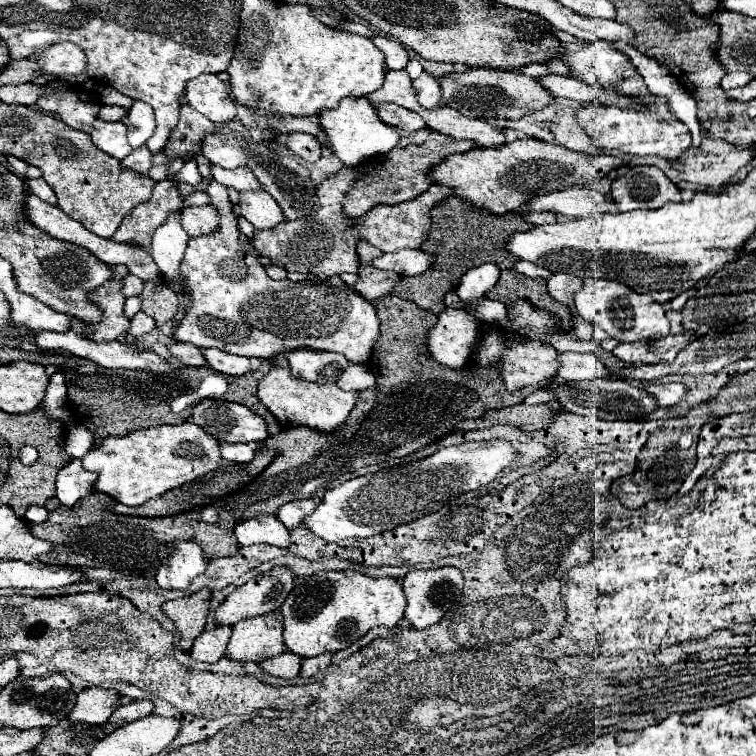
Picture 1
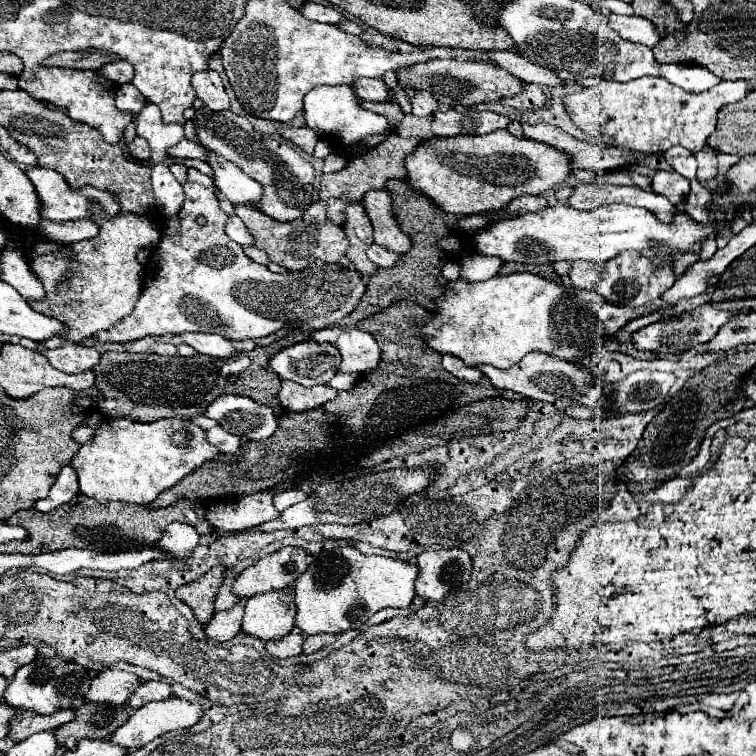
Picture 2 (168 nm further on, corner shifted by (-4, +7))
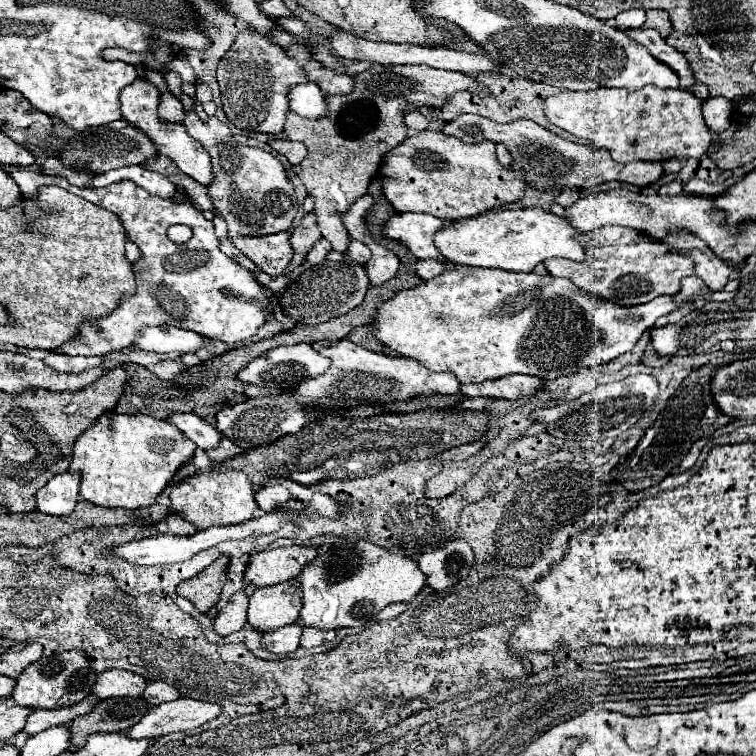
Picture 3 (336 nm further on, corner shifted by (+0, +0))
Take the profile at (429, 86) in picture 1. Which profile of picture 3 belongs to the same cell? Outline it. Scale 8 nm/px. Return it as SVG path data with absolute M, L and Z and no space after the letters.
M408 112L408 114L404 116L404 124L406 124L406 128L418 130L418 132L422 132L422 130L428 128L428 120L426 120L420 112Z

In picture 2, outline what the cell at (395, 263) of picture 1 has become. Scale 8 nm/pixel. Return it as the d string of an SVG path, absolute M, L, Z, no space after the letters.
M376 243L366 249L366 255L378 267L394 267L394 265L400 265L402 263L402 253L392 253L392 251L376 245Z

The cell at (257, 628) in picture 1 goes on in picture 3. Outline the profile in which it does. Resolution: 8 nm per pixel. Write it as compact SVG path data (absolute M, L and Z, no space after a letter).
M292 578L274 586L256 588L250 596L248 624L260 632L278 630L298 620L302 608L300 580Z

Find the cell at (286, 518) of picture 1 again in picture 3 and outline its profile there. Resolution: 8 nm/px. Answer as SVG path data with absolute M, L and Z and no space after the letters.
M264 484L264 486L258 486L254 498L262 510L272 512L278 506L282 506L288 500L288 496L290 496L290 492L282 484Z

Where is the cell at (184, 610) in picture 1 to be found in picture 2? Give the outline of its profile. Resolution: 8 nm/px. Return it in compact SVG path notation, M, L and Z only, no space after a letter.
M214 567L206 573L206 577L190 585L184 585L182 589L176 591L176 597L194 611L194 617L198 619L200 625L206 625L214 615L214 597L222 585L224 571L226 569L222 567Z

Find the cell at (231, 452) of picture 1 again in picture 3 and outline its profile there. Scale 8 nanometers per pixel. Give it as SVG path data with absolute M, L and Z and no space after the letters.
M170 412L168 420L202 450L216 448L218 442L222 440L222 434L218 430L214 430L208 422L204 422L200 416L192 414L192 412L186 412L186 414Z

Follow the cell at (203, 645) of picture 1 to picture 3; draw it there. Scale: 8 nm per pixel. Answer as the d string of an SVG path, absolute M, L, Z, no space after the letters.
M240 590L240 592L232 594L228 604L214 618L216 634L228 636L228 634L240 630L246 624L246 620L248 620L246 610L248 610L248 596L246 596L246 592Z

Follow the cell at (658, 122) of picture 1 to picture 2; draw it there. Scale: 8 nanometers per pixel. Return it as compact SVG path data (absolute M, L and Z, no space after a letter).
M640 77L628 83L602 81L592 89L566 95L564 105L570 119L596 141L636 153L664 153L674 145L682 145L692 153L700 151L714 131L716 113L726 103L736 103L752 91L752 83L720 81L702 93L688 93L662 77Z

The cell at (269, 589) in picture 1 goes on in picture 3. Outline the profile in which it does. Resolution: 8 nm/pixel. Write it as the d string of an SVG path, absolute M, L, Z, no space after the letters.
M288 546L288 548L274 548L254 554L248 568L246 568L246 584L252 586L272 586L278 582L286 582L302 572L310 560L318 556L314 546Z

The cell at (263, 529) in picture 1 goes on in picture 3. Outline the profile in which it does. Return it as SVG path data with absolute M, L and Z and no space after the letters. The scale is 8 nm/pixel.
M210 462L206 468L198 468L192 476L188 476L182 482L172 484L170 488L170 500L172 508L176 512L186 514L186 520L194 522L194 526L200 528L210 528L214 524L226 526L226 524L240 524L256 516L258 504L254 500L254 488L250 478L244 472L236 470L224 470L220 462Z

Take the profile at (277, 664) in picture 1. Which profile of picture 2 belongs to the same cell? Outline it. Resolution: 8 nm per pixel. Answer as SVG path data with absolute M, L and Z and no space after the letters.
M294 629L278 641L268 641L266 651L276 659L288 659L288 657L296 657L302 653L302 643L304 643L302 633L298 629Z

